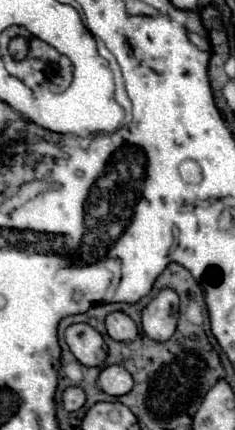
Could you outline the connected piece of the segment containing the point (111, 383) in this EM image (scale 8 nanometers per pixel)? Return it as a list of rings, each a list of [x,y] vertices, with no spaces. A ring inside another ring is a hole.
[[[107,366],[101,370],[97,386],[111,396],[123,396],[133,388],[133,378],[123,366]]]

